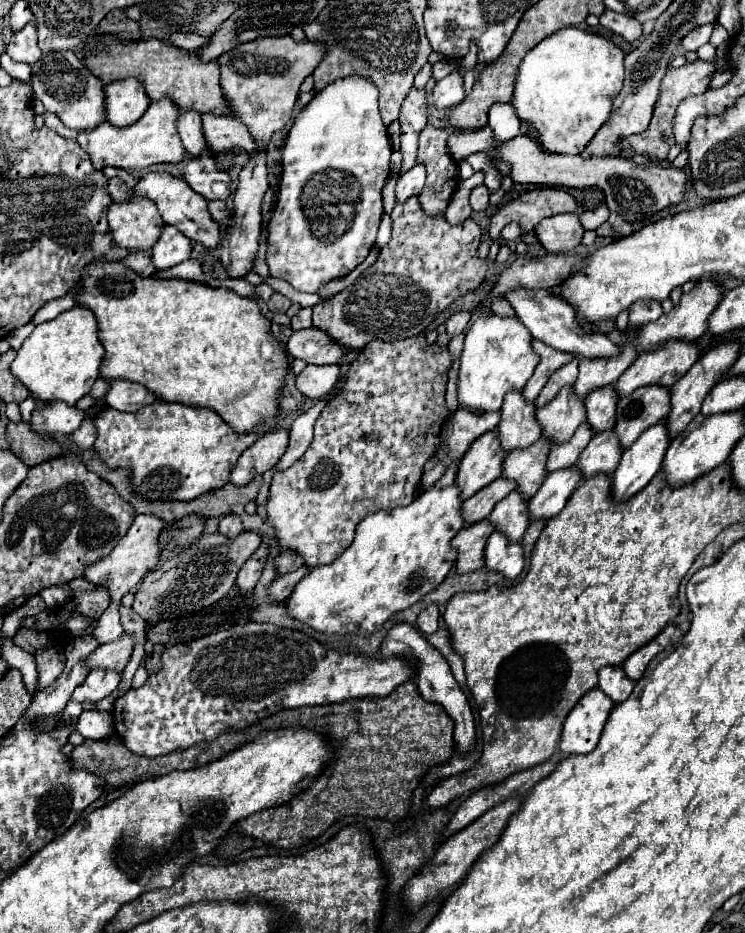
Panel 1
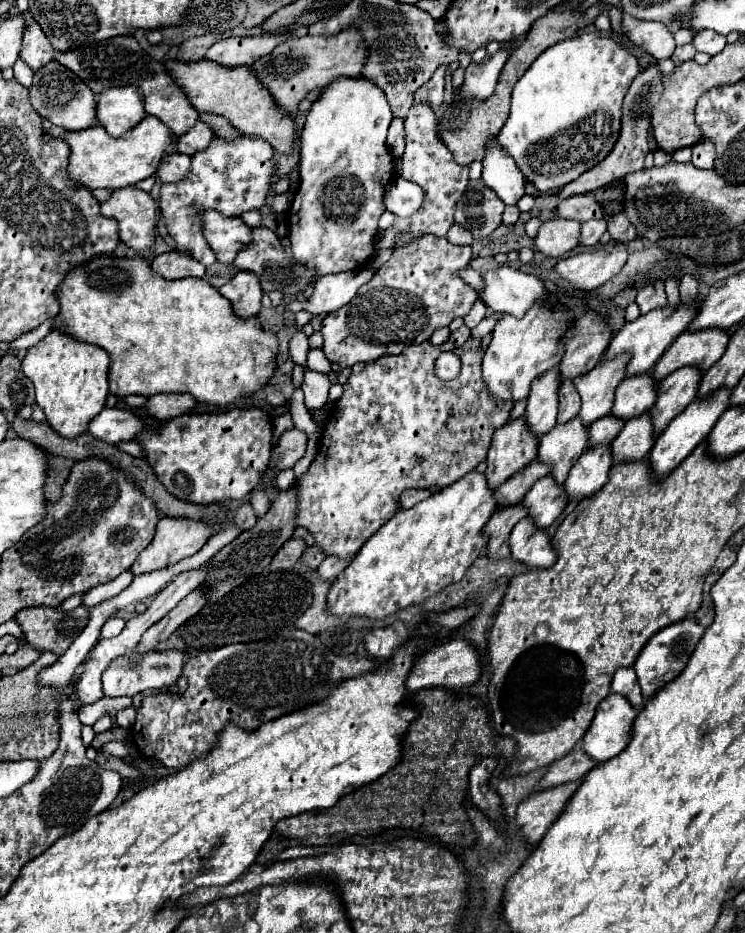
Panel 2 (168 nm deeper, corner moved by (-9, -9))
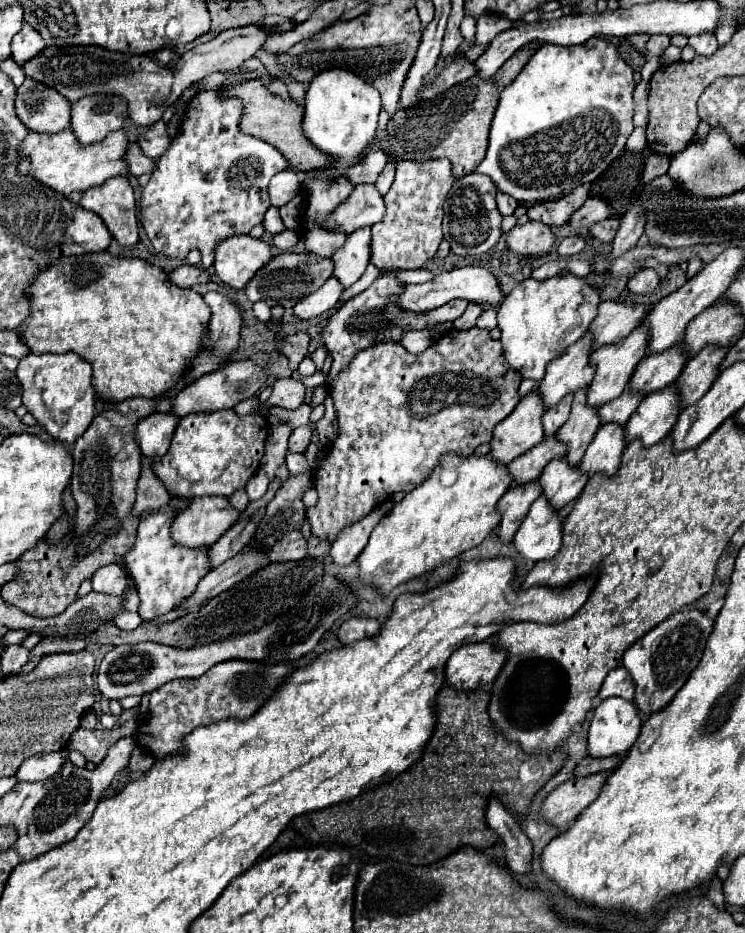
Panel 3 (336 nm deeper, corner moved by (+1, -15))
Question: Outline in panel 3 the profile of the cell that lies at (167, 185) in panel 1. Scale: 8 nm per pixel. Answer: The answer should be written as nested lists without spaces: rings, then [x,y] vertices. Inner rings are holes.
[[[235,235],[217,247],[215,273],[225,285],[243,289],[273,257],[275,255],[265,241],[253,239],[249,235]]]

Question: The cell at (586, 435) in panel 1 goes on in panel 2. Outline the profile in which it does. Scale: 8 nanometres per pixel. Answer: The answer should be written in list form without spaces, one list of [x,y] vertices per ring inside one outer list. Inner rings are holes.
[[[601,417],[597,419],[591,427],[589,427],[589,441],[587,441],[587,449],[593,449],[597,445],[609,445],[609,441],[613,441],[613,437],[617,437],[617,433],[623,429],[621,421],[613,421],[613,417]]]

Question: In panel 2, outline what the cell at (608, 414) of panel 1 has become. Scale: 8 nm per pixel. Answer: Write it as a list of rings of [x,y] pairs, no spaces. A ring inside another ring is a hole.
[[[645,373],[643,377],[625,377],[615,391],[611,415],[629,421],[647,413],[649,405],[653,405],[655,387],[657,383],[653,381],[653,377],[649,377],[649,373]]]

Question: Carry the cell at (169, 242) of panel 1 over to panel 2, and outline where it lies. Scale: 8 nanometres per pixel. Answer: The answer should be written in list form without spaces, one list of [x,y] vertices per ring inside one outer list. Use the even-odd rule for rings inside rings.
[[[215,137],[213,145],[209,145],[205,153],[193,155],[191,173],[185,181],[161,187],[159,209],[165,219],[167,233],[175,241],[177,253],[189,255],[205,267],[213,265],[215,253],[207,247],[201,235],[201,225],[195,219],[197,211],[215,209],[227,217],[237,217],[243,211],[259,209],[267,197],[273,175],[273,147],[267,141],[259,137],[243,137],[227,143],[221,137]]]

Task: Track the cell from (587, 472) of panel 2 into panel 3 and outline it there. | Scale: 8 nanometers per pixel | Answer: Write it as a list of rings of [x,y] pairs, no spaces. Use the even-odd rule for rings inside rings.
[[[605,423],[597,431],[593,443],[587,447],[579,469],[591,473],[605,473],[615,475],[621,467],[621,455],[627,447],[625,439],[625,425],[619,423]]]

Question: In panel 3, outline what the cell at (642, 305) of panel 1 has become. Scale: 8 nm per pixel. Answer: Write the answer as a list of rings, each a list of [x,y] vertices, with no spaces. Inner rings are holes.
[[[641,269],[639,273],[635,273],[629,283],[627,283],[627,289],[635,295],[647,295],[651,293],[657,285],[659,285],[659,273],[655,269]]]

